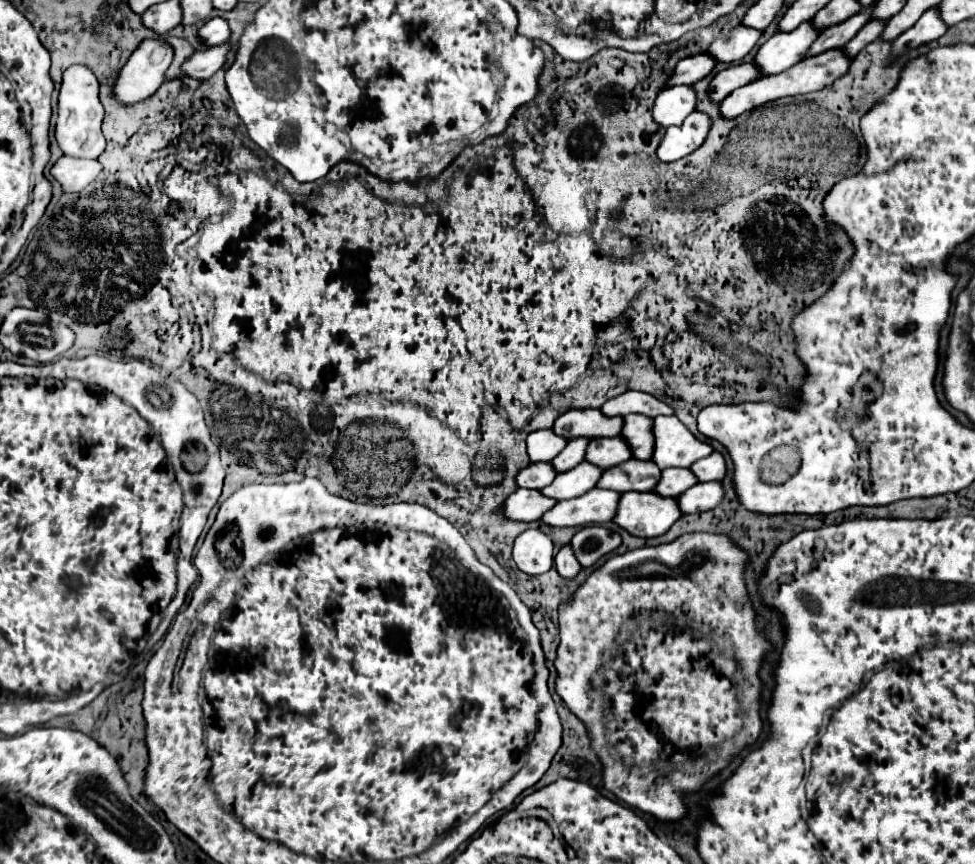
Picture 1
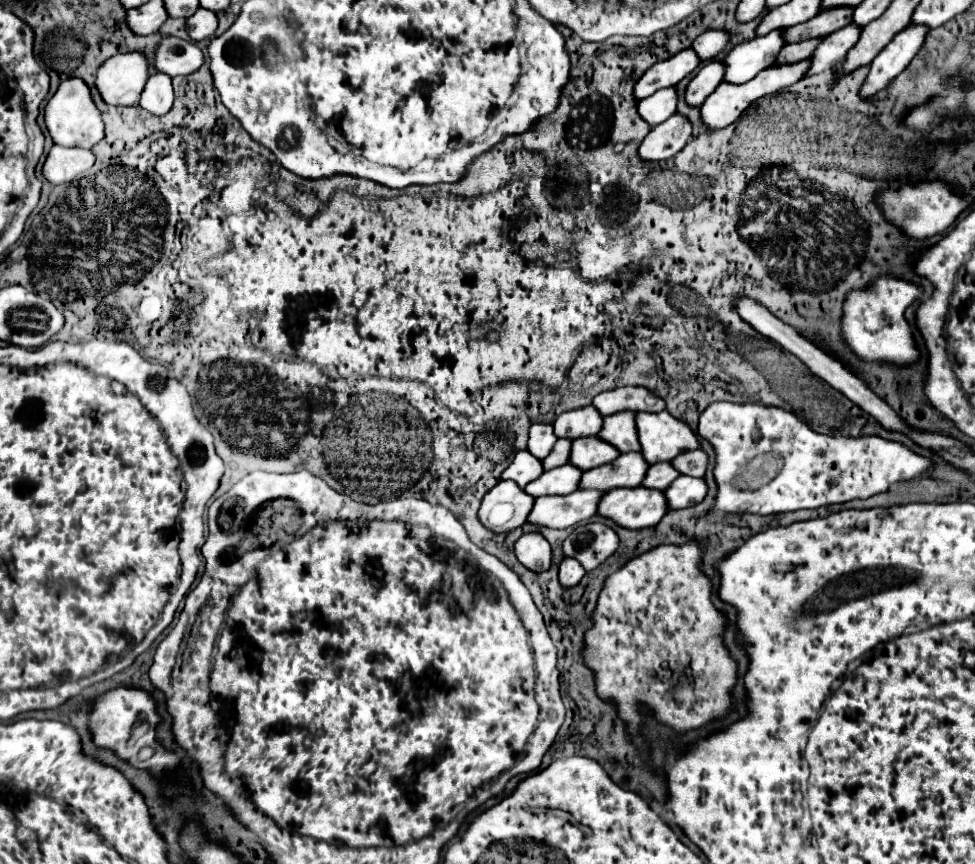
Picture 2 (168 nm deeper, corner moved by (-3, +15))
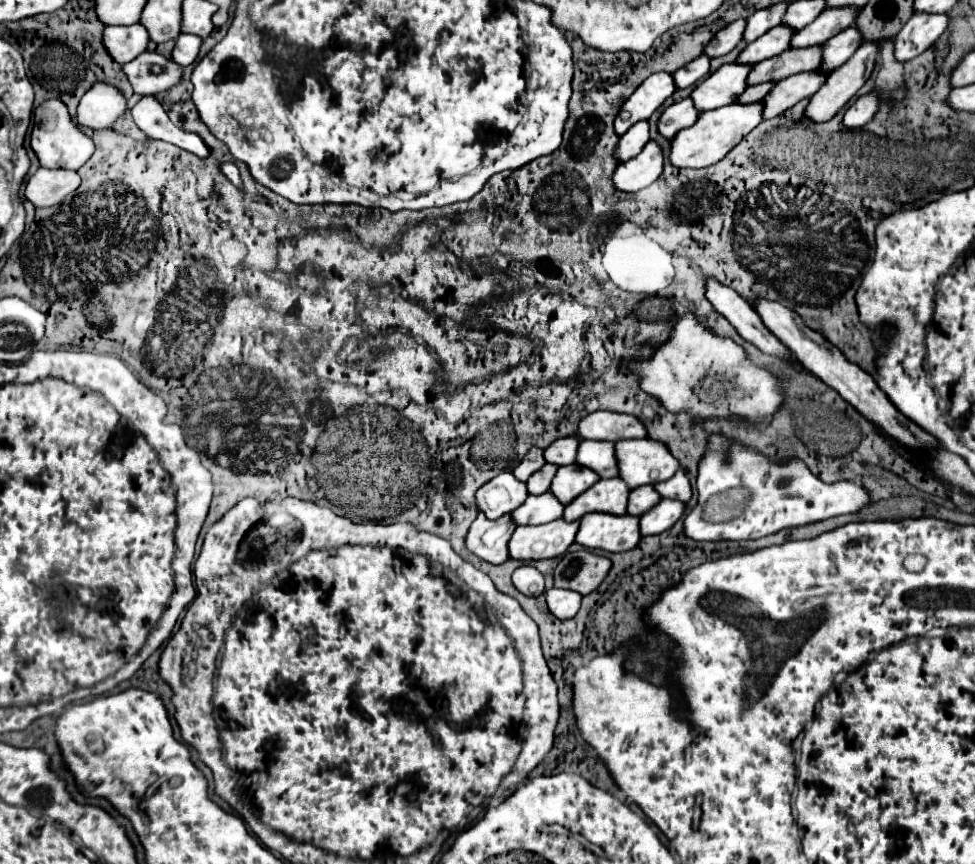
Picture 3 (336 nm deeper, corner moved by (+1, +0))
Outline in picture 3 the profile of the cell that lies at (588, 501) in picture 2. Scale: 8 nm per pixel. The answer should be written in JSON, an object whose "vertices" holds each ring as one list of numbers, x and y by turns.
{"vertices":[[564,519,536,527,516,527,508,541,510,559,538,561,564,555,566,549,574,543,576,531,578,521,566,523]]}

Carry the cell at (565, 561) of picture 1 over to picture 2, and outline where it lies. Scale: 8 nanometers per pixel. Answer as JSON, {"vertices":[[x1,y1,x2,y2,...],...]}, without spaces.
{"vertices":[[572,558,562,560,562,564,560,564,560,582,564,586,576,586,582,580,584,574,586,574,586,570,582,568,580,562,576,562]]}

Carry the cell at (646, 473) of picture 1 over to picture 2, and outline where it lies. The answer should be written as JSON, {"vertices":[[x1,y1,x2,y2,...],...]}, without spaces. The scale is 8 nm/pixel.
{"vertices":[[628,452,620,454,618,460,612,464,604,464,600,468,592,468,582,474,580,488,594,488,594,490,612,490,618,486,634,488,640,486,646,472,648,472,648,462,644,460,642,452]]}

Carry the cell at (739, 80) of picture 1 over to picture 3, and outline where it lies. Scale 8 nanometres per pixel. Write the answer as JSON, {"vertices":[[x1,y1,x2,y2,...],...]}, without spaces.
{"vertices":[[686,97,662,111,658,119,658,133,666,139,672,139,680,129,690,127,696,119,698,119,698,111,694,109,692,99]]}

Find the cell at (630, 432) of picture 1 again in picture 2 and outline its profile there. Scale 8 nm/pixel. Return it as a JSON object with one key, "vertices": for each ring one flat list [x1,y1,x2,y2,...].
{"vertices":[[616,412,616,416,606,416,598,436,614,444,620,452,638,452,640,442,636,436,636,412]]}

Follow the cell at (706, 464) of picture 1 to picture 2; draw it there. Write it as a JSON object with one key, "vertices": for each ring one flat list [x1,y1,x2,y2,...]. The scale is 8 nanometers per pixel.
{"vertices":[[702,448,682,452,672,460,672,466,688,476,704,476,708,468,708,454]]}

